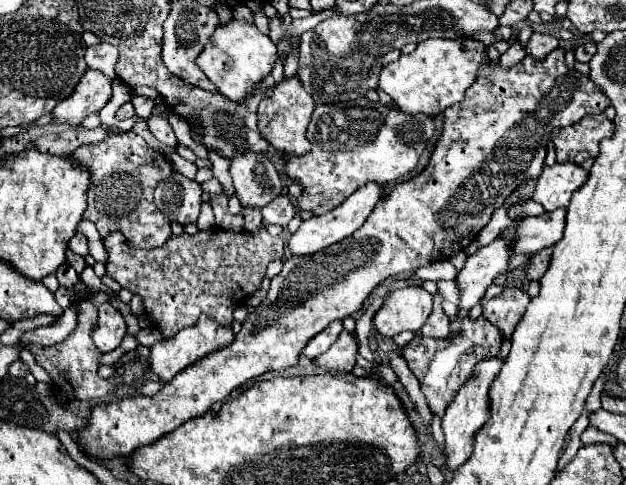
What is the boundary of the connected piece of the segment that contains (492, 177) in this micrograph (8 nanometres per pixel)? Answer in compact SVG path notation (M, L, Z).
M563 49L551 51L545 61L537 61L527 55L509 71L501 69L499 65L485 65L485 71L481 71L477 83L469 87L465 99L445 111L445 127L431 161L421 175L399 183L391 193L387 193L375 205L367 221L349 239L343 239L325 251L317 251L317 255L291 255L285 261L283 271L271 279L271 289L267 291L265 299L243 321L243 329L235 335L229 349L225 347L213 355L207 355L201 359L201 363L193 363L193 367L181 371L173 383L163 385L155 397L125 397L97 405L87 427L79 431L83 451L93 459L111 459L117 455L127 457L137 447L161 439L185 421L205 415L215 403L223 401L249 379L297 365L303 347L319 331L337 319L357 313L371 291L385 279L403 271L415 271L431 261L449 259L451 255L463 251L477 237L481 227L485 227L493 209L503 205L505 197L509 197L515 187L529 177L537 179L545 163L547 139L553 129L573 125L583 115L601 113L605 107L609 107L609 101L605 101L605 95L595 87L595 83L589 77L565 67Z

